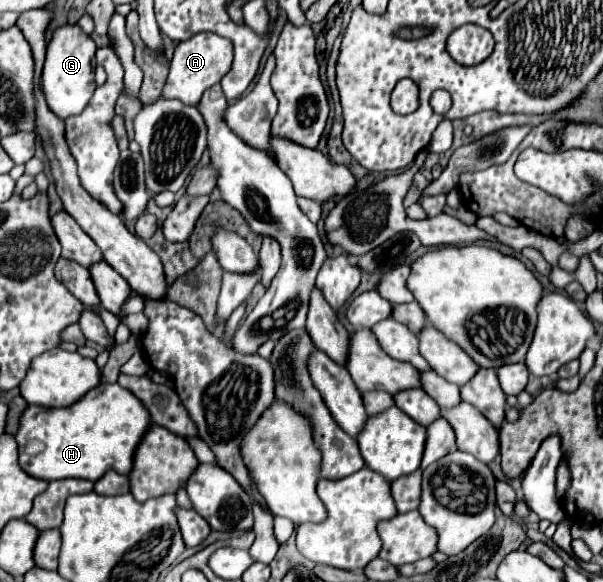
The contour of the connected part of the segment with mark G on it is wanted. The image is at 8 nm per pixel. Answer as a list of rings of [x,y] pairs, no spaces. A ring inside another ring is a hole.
[[[66,24],[54,30],[52,40],[46,46],[46,62],[42,70],[42,90],[46,96],[46,102],[50,110],[60,116],[60,120],[66,120],[68,116],[80,114],[88,100],[92,98],[96,90],[94,82],[94,70],[96,70],[96,44],[94,40],[82,32],[76,24]]]

